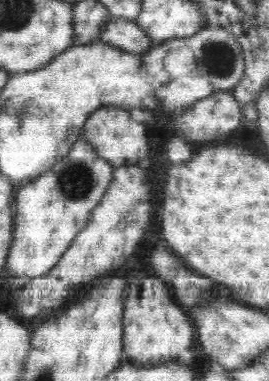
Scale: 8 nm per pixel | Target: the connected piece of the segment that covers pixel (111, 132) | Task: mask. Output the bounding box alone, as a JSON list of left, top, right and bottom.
[81,106,149,167]

